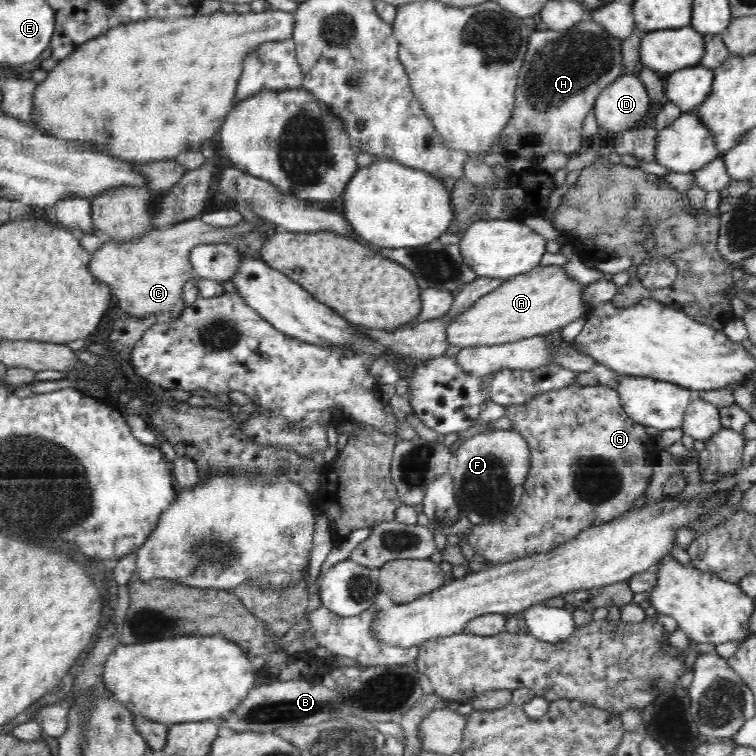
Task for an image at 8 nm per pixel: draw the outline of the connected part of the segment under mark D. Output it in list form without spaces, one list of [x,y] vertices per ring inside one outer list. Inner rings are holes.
[[[623,75],[595,98],[593,111],[600,128],[618,134],[637,129],[647,120],[650,105],[645,83],[636,75]]]

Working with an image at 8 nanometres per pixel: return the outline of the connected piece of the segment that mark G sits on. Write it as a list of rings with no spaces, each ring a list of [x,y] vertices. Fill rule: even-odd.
[[[578,384],[565,386],[564,388],[554,389],[537,397],[531,398],[524,402],[524,404],[512,405],[505,407],[504,416],[508,420],[512,420],[512,430],[521,434],[523,440],[528,443],[530,451],[530,472],[524,484],[524,496],[522,502],[518,504],[518,508],[510,515],[506,516],[501,522],[486,523],[485,525],[472,525],[468,532],[465,532],[466,540],[472,547],[474,553],[484,557],[490,564],[499,565],[507,562],[512,562],[520,558],[530,557],[534,554],[548,553],[558,546],[565,544],[572,538],[576,538],[582,530],[590,526],[598,526],[616,518],[622,517],[628,510],[631,510],[643,498],[652,478],[654,472],[654,465],[658,461],[655,437],[650,436],[645,429],[645,426],[638,424],[633,418],[630,418],[624,412],[621,402],[619,401],[619,394],[616,392],[614,384],[596,385],[596,386],[582,386]]]

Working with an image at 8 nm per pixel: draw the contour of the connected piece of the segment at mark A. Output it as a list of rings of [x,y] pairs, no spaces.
[[[540,264],[528,273],[505,280],[496,290],[484,294],[468,310],[455,316],[446,325],[446,342],[462,349],[468,346],[496,346],[554,333],[584,314],[584,308],[580,306],[580,294],[582,284],[568,280],[564,268]]]

